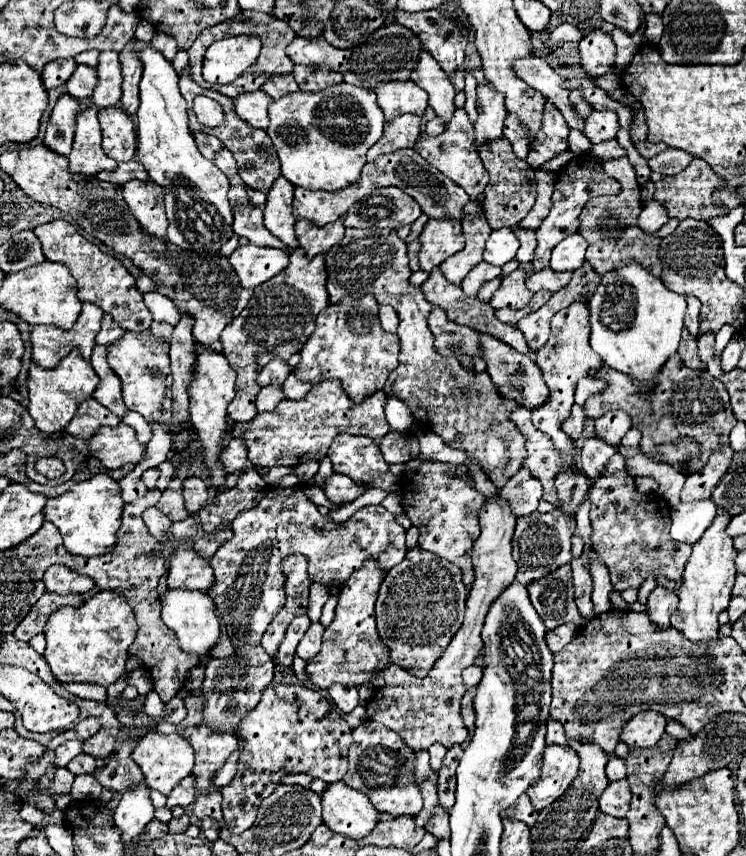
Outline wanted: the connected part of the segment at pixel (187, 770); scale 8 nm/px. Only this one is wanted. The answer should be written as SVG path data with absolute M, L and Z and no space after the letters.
M146 733L140 743L136 745L132 759L138 763L138 767L142 769L144 777L146 777L146 785L150 789L156 789L164 795L168 795L186 775L192 773L194 767L194 751L188 745L188 741L184 741L178 733L170 733L170 735L162 735L162 733Z

